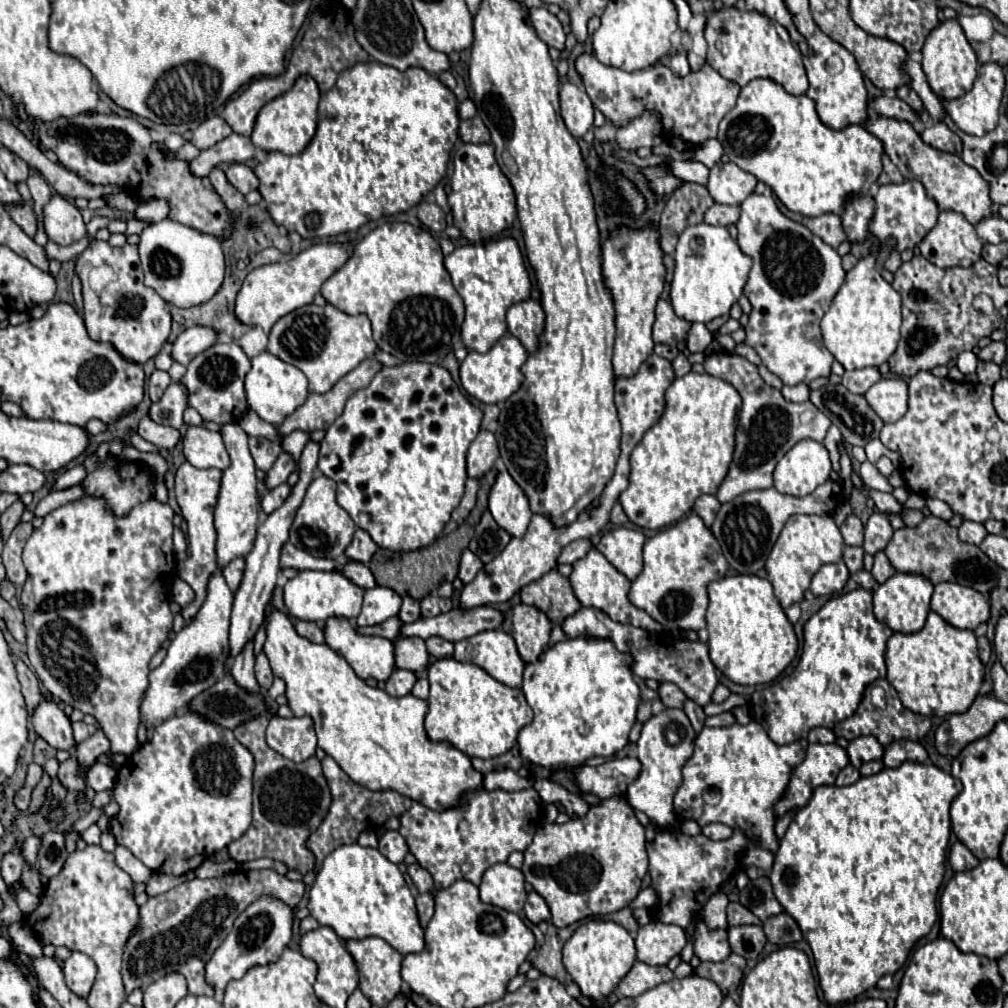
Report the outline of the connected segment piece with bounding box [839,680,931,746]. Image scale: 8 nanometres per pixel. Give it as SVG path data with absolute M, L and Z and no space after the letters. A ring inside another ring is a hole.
M877 680L875 686L881 686L881 688L885 690L885 696L887 696L887 706L885 706L885 710L879 710L879 708L871 706L871 702L865 698L865 700L861 702L859 710L857 710L849 720L843 722L843 734L839 732L839 736L847 738L847 740L853 740L853 738L857 738L857 736L871 734L871 736L875 736L883 746L889 746L891 742L897 742L897 740L921 740L921 738L929 732L931 720L929 720L927 716L923 716L923 714L915 714L915 712L907 710L907 708L901 704L901 700L899 700L899 696L897 696L895 688L893 688L887 680Z

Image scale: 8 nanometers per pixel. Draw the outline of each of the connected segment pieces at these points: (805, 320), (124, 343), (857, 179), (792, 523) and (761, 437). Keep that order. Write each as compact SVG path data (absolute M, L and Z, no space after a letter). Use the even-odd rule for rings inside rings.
M751 194L741 204L741 218L737 222L737 230L739 230L737 234L739 248L753 258L749 280L743 288L743 294L749 298L753 306L749 314L749 324L745 326L747 332L745 344L755 348L755 352L759 354L761 362L769 368L769 372L779 376L781 382L787 386L795 386L799 382L809 384L815 378L829 376L835 358L821 342L819 322L825 310L829 308L833 296L837 294L837 288L845 280L845 270L841 268L841 256L837 254L837 250L829 248L819 236L809 232L809 228L783 216L771 196Z
M95 240L77 258L75 268L83 282L83 300L85 300L83 318L89 336L93 340L113 344L127 360L145 364L149 358L155 358L171 332L171 314L169 314L169 304L153 288L147 288L143 284L137 246L125 244L121 248L113 248L107 242ZM99 266L111 266L117 272L117 280L109 282L101 294L97 294L89 286L89 272Z
M769 78L751 80L741 88L737 104L719 124L717 140L733 164L765 182L785 204L785 208L803 216L821 216L827 212L841 214L845 210L845 200L851 196L869 194L871 184L881 174L883 142L877 140L865 126L847 126L843 130L827 128L817 116L815 102L807 94L787 94L783 86Z
M791 516L781 530L765 564L767 578L773 584L775 596L787 610L791 604L801 602L809 580L823 564L839 562L843 554L843 536L831 516Z
M713 352L705 360L705 370L711 376L717 376L729 384L735 386L735 390L743 398L743 406L739 412L739 428L737 428L737 446L733 454L731 468L719 486L717 500L729 502L739 494L745 494L749 490L763 490L773 486L773 468L777 462L803 438L811 438L815 442L823 442L831 420L819 410L813 408L811 402L803 404L793 404L787 402L779 390L767 386L759 372L757 366L751 364L747 358L733 356L729 352Z

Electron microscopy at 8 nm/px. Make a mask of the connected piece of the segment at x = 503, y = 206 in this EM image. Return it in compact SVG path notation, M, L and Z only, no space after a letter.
M463 144L453 156L453 176L449 194L453 224L469 242L485 242L509 228L517 216L515 192L495 160L491 144Z

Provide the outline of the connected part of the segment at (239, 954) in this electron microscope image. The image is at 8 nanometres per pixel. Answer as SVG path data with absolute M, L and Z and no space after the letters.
M259 896L237 916L233 930L207 962L207 982L213 984L215 990L225 990L229 980L241 978L251 966L271 964L279 960L281 952L291 942L291 934L293 934L293 908L289 908L283 900L277 900L275 896Z

